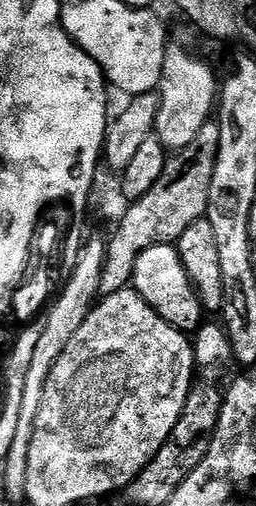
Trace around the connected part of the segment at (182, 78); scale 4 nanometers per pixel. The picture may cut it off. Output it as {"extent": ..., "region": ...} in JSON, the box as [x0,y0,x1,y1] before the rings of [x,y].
{"extent":[155,44,219,151],"region":[[[170,44],[165,50],[163,59],[163,76],[159,86],[159,111],[155,136],[163,142],[166,150],[176,151],[187,147],[195,140],[205,124],[214,116],[219,96],[219,77],[205,61],[200,61],[189,49],[181,45]]]}

